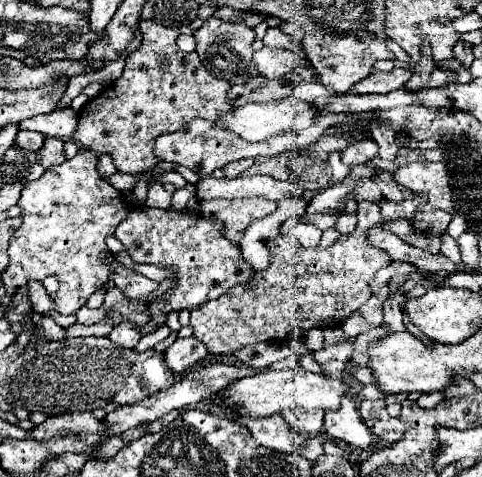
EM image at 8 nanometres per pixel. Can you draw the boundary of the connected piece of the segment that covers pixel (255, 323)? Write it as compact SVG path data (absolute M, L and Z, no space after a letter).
M358 201L357 207L357 227L349 235L341 235L331 247L327 249L305 249L297 239L287 241L285 237L275 239L275 247L271 249L271 265L269 269L257 273L257 283L247 289L245 285L237 285L235 289L227 291L223 297L213 299L203 303L201 307L191 311L191 327L193 335L209 349L213 355L231 355L233 351L245 349L249 345L261 343L261 341L271 341L271 339L293 339L293 333L305 333L311 327L337 327L349 313L357 311L369 297L369 281L375 277L375 273L381 267L387 267L391 263L391 257L383 251L377 249L369 243L367 231L373 227L383 227L383 219L376 203L369 201Z

